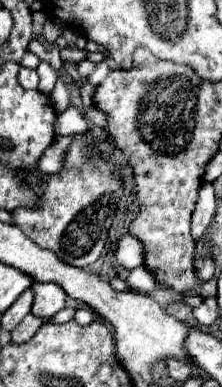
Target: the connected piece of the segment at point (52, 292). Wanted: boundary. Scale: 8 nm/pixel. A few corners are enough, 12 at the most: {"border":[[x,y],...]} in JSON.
{"border":[[34,283],[32,313],[52,319],[66,293],[56,283]]}

